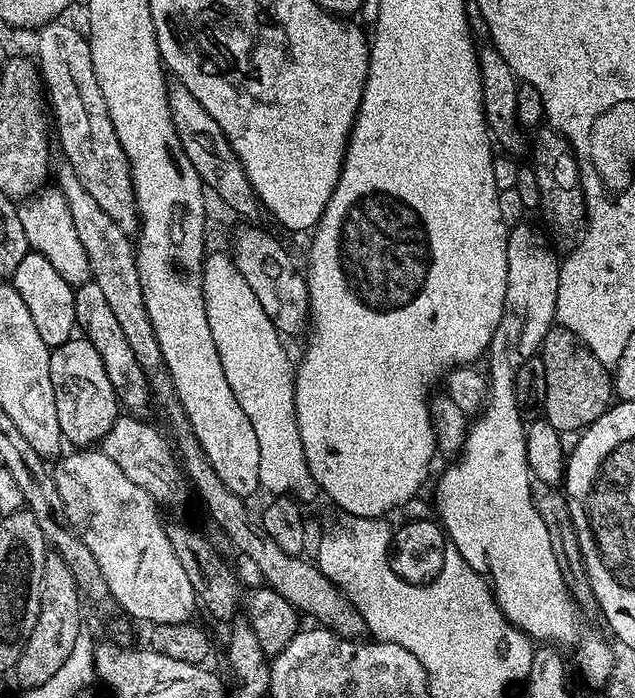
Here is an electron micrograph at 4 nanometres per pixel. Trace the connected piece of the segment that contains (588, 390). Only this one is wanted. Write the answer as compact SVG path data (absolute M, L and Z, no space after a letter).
M553 326L540 344L538 353L542 366L546 370L546 402L544 403L543 419L548 420L554 430L562 432L580 432L589 428L593 422L607 412L614 403L614 376L609 365L598 362L594 354L570 330Z

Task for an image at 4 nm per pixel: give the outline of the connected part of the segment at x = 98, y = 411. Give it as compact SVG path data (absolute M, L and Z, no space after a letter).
M73 338L51 349L50 382L54 382L54 406L58 406L58 426L65 441L80 450L99 445L122 409L98 350L90 346L87 338Z

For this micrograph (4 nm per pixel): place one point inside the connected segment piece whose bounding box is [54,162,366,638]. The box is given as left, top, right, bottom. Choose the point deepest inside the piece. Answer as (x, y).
(112, 254)

